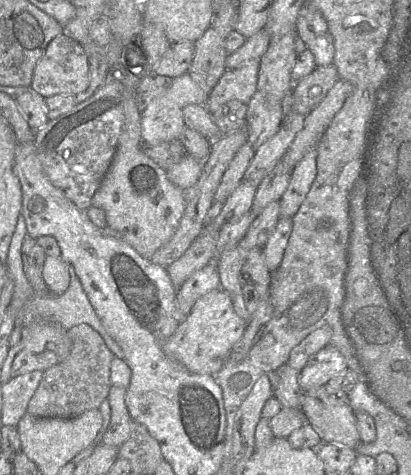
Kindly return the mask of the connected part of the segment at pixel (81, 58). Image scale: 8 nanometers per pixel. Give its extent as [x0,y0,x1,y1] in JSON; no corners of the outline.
[31,33,89,98]

